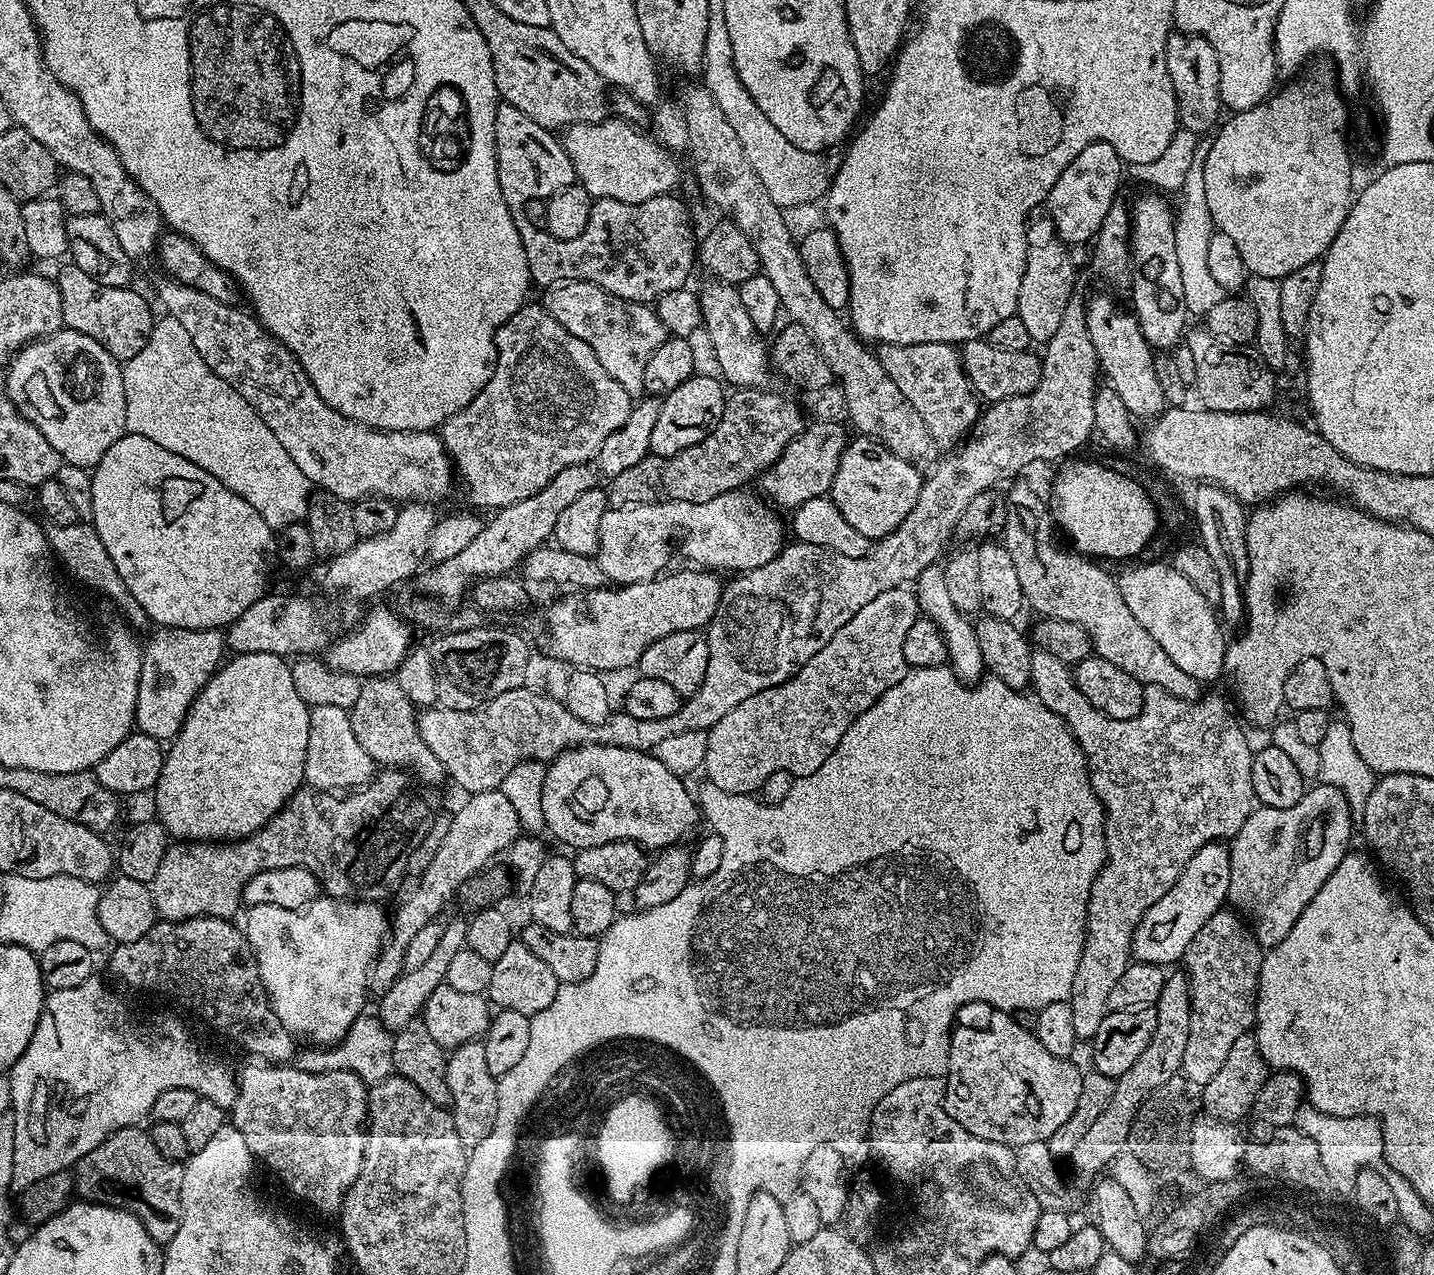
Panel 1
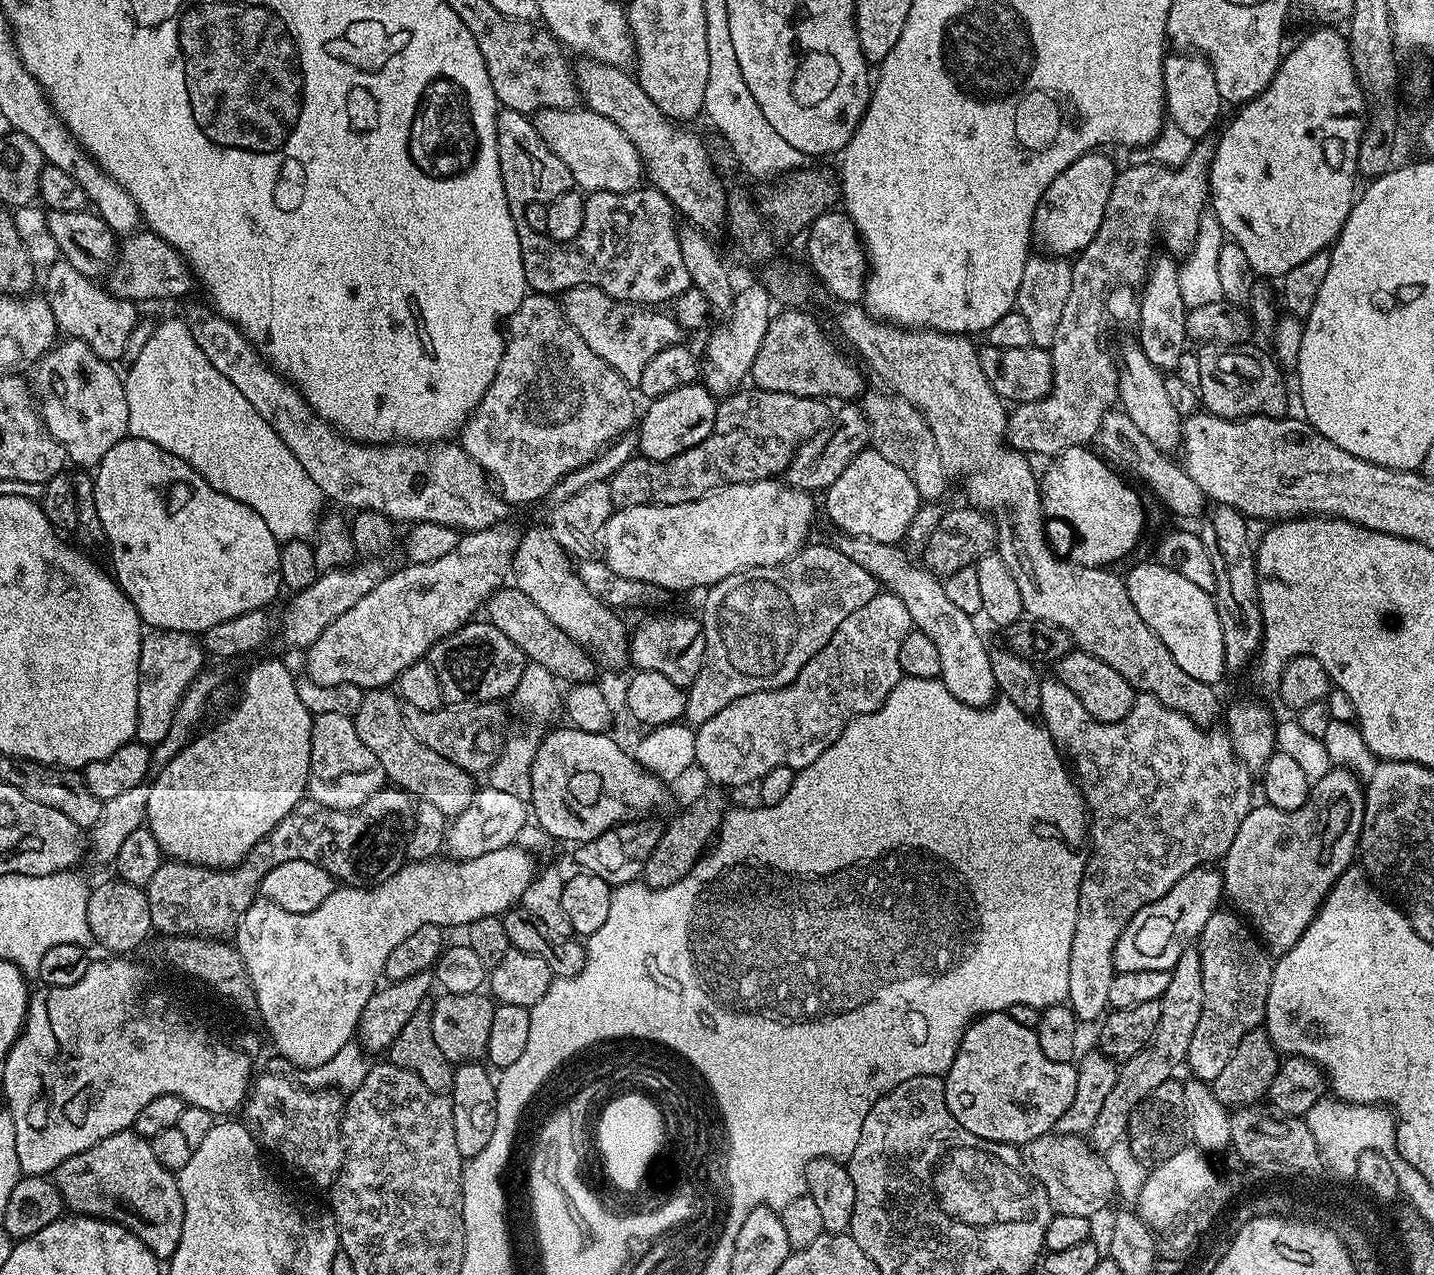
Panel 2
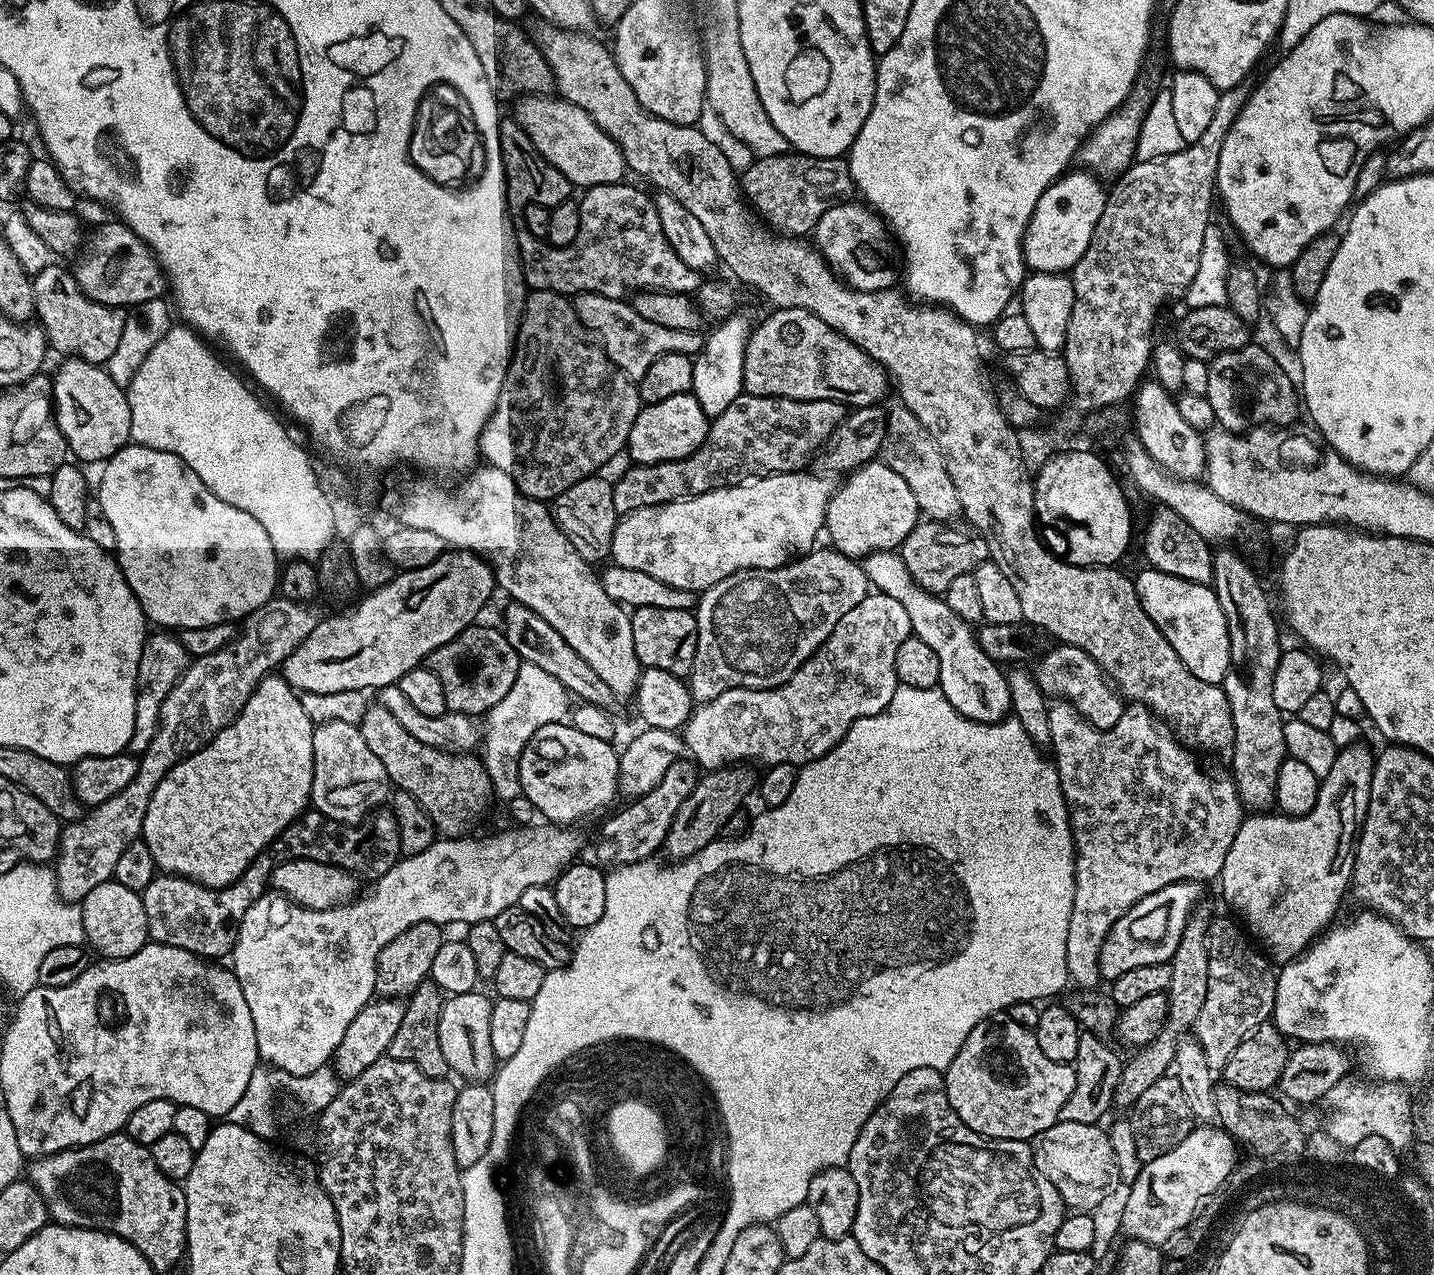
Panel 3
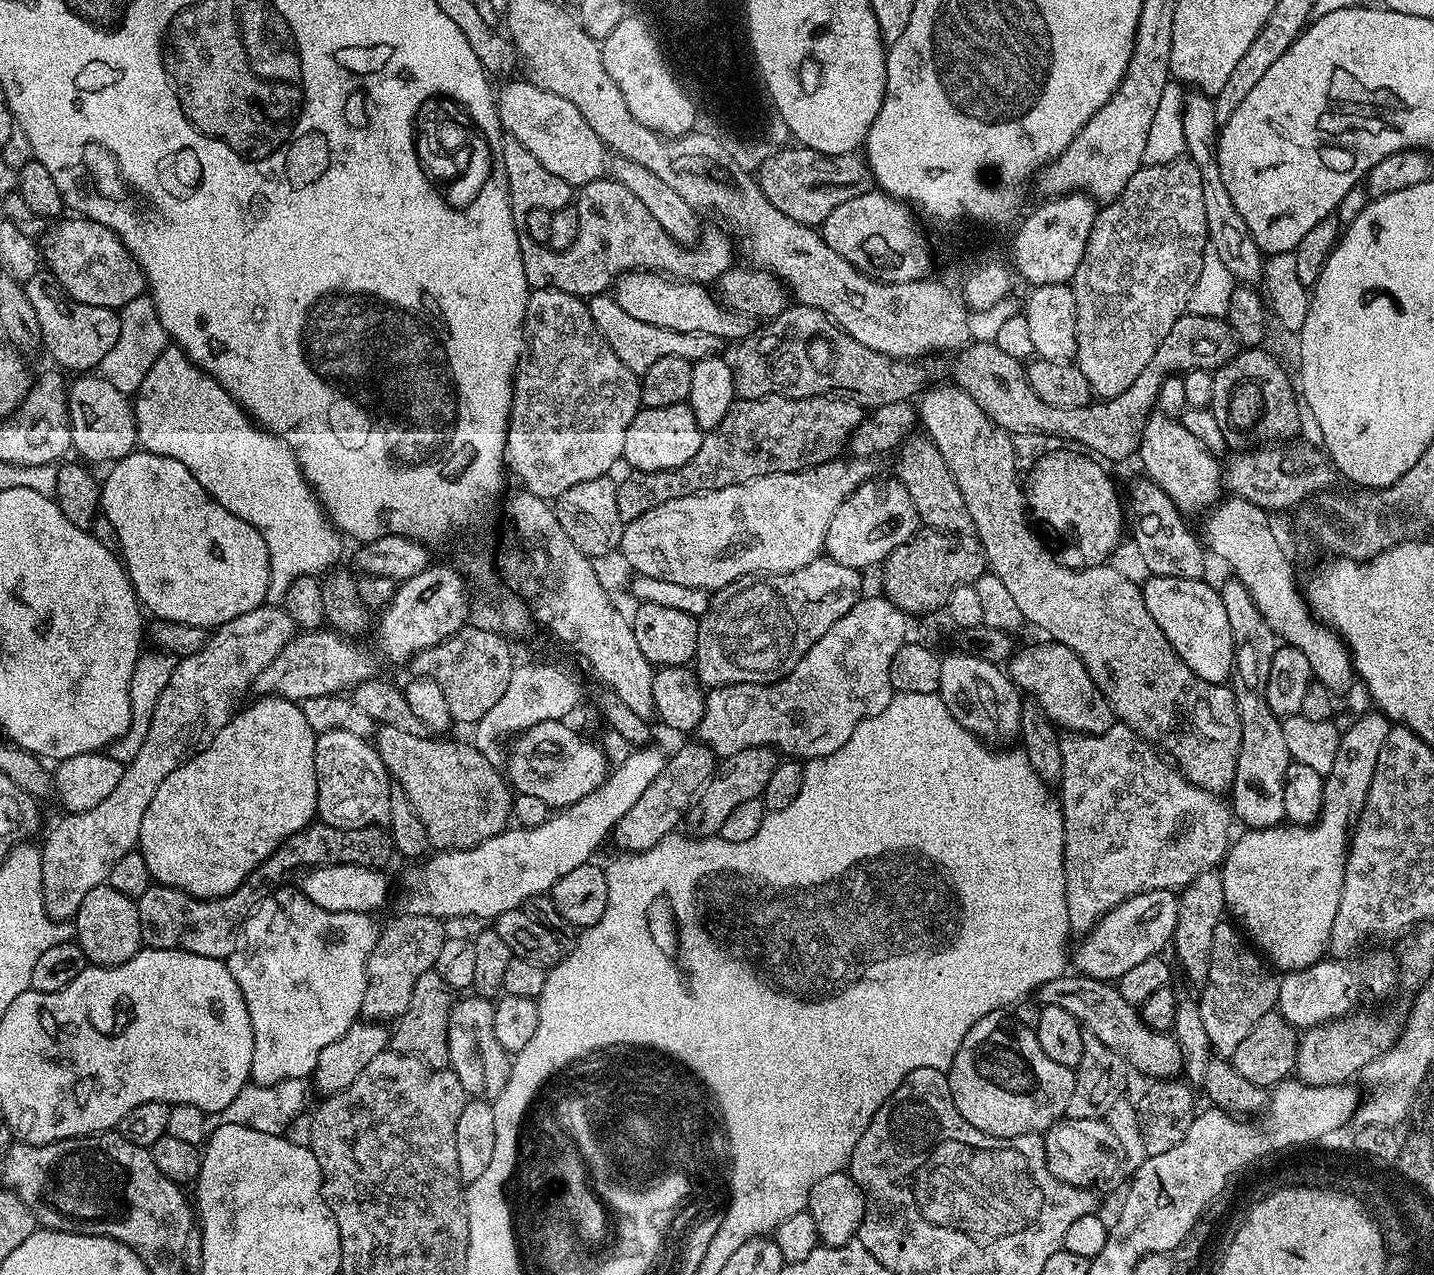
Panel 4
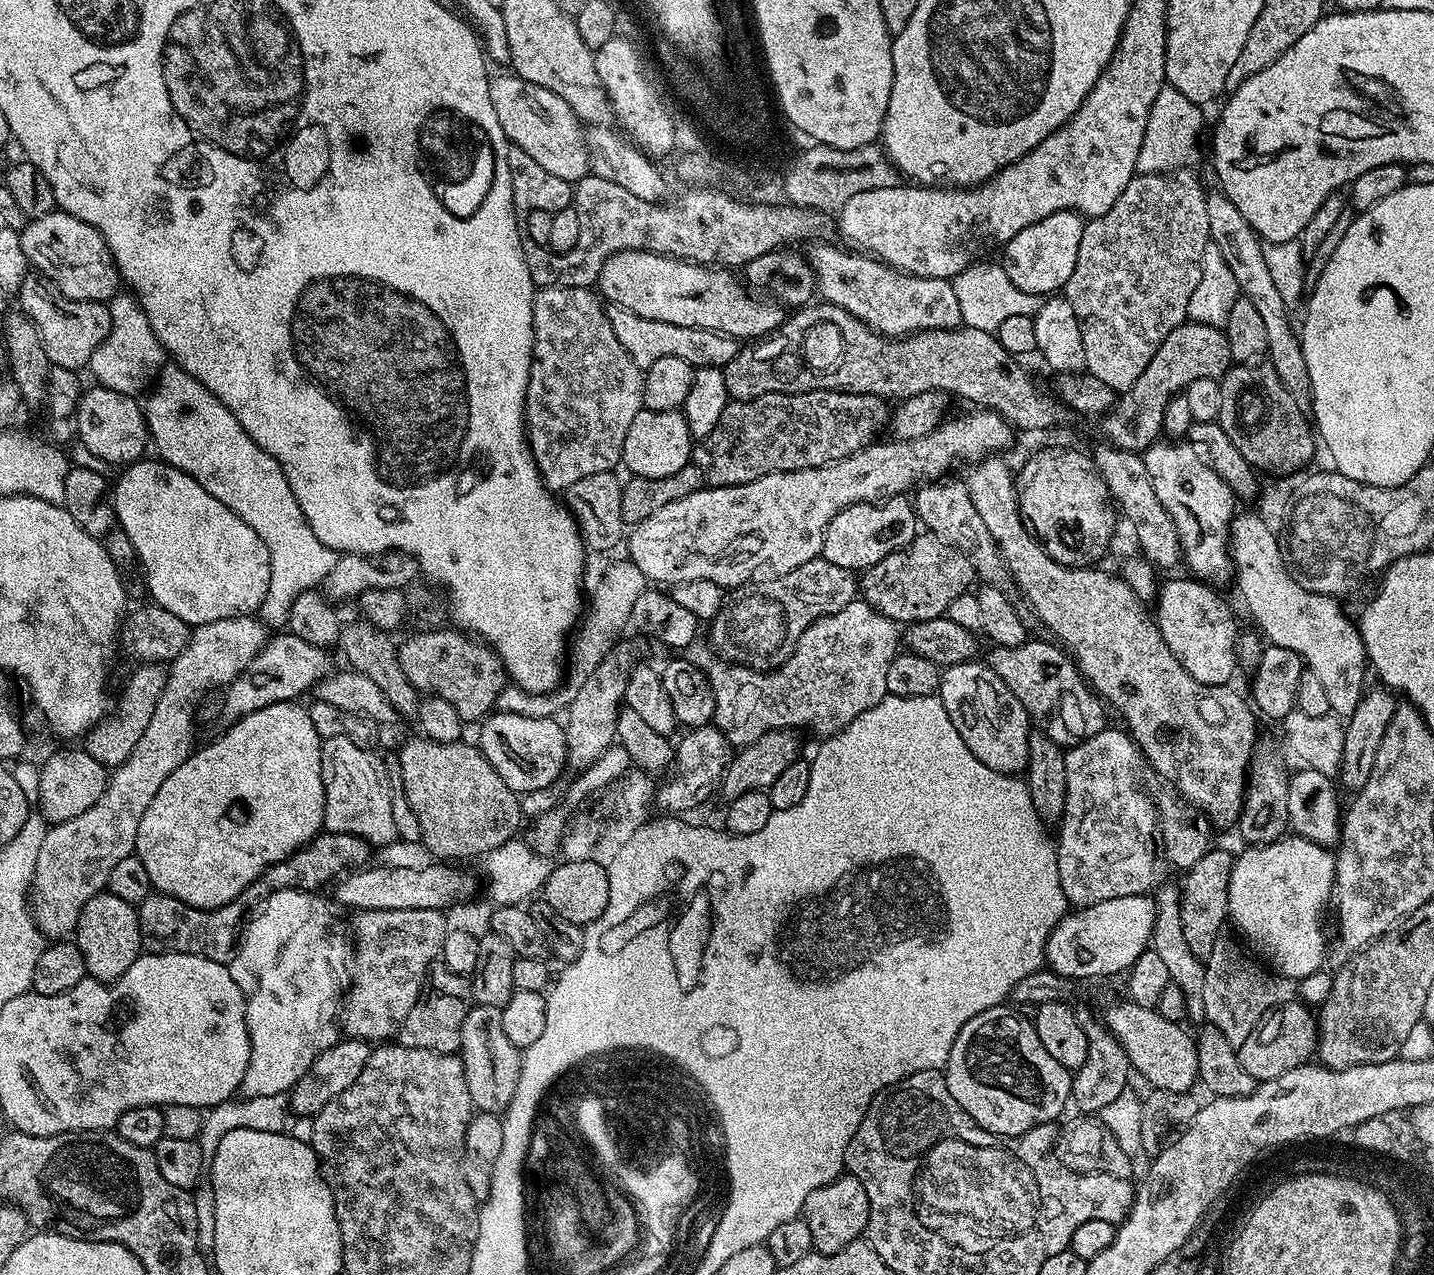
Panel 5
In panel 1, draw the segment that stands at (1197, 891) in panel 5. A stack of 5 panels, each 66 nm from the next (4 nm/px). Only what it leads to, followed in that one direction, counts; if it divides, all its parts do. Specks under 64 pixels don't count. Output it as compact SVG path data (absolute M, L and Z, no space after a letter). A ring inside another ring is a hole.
M1183 971L1169 975L1162 986L1162 994L1154 1005L1156 1009L1156 1025L1154 1038L1150 1038L1150 1046L1142 1050L1142 1058L1126 1070L1126 1074L1115 1077L1114 1094L1110 1094L1110 1102L1106 1102L1106 1110L1098 1114L1090 1130L1074 1146L1070 1157L1072 1172L1080 1180L1092 1182L1097 1179L1118 1158L1118 1154L1128 1147L1130 1126L1146 1098L1158 1090L1158 1086L1166 1086L1170 1078L1174 1078L1182 1069L1182 1054L1186 1054L1186 1041L1190 1038L1190 1018L1192 1017L1192 992L1188 988L1188 977Z

